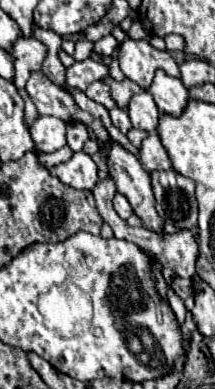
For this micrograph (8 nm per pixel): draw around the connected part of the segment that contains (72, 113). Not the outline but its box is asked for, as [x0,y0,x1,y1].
[26,71,110,155]

